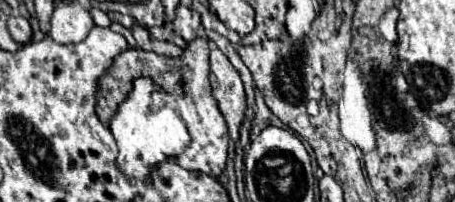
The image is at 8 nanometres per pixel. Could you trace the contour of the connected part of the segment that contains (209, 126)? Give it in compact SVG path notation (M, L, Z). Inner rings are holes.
M194 38L188 42L188 48L180 58L168 58L158 56L154 52L144 50L124 50L112 64L112 68L100 78L100 86L96 92L96 112L104 126L110 126L110 116L118 112L118 104L126 100L126 92L130 92L130 84L138 76L150 76L154 84L162 88L162 92L154 92L152 106L154 110L170 104L180 118L184 120L188 132L190 132L190 144L184 148L182 156L178 160L172 160L174 164L186 168L204 172L208 176L218 178L226 168L228 158L228 132L226 132L226 120L222 112L218 112L218 104L214 104L214 96L210 96L210 82L208 82L208 40L206 38Z

